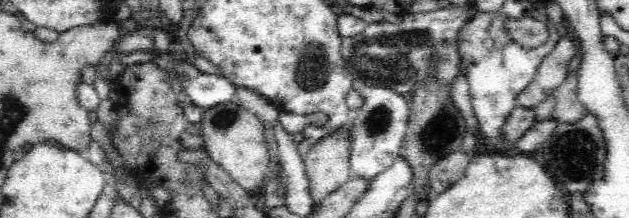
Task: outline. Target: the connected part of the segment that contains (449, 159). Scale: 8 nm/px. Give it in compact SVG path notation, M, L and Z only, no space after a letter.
M460 149L440 158L429 173L431 188L442 193L458 179L462 179L471 156L472 154L468 155Z

